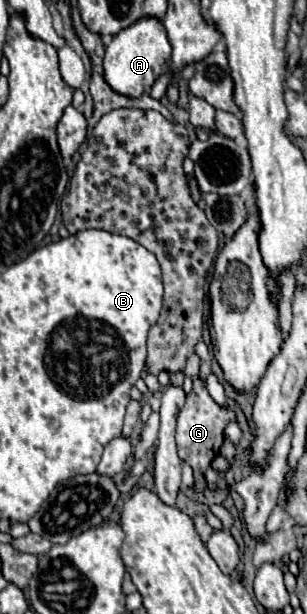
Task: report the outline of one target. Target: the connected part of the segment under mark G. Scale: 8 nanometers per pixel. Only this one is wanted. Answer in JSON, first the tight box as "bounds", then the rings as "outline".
{"bounds":[177,378,237,492],"outline":[[[195,378],[193,390],[187,394],[185,408],[179,412],[179,420],[177,420],[177,450],[179,450],[179,458],[193,468],[195,490],[199,490],[199,492],[205,490],[205,472],[223,446],[225,428],[229,422],[237,422],[235,410],[231,410],[229,406],[217,404],[209,396],[209,392],[205,388],[205,380]]]}

